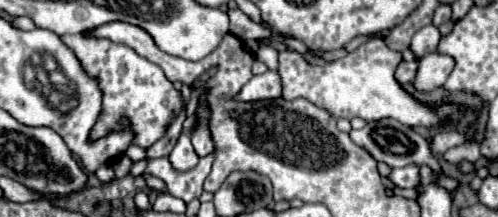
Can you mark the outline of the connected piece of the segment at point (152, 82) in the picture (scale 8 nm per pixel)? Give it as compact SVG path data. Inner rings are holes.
M66 34L60 36L60 40L76 54L86 74L94 78L102 90L102 112L90 132L90 142L128 128L132 132L132 144L148 150L154 142L166 136L168 126L186 108L182 92L174 88L162 68L138 56L130 46L86 34Z

